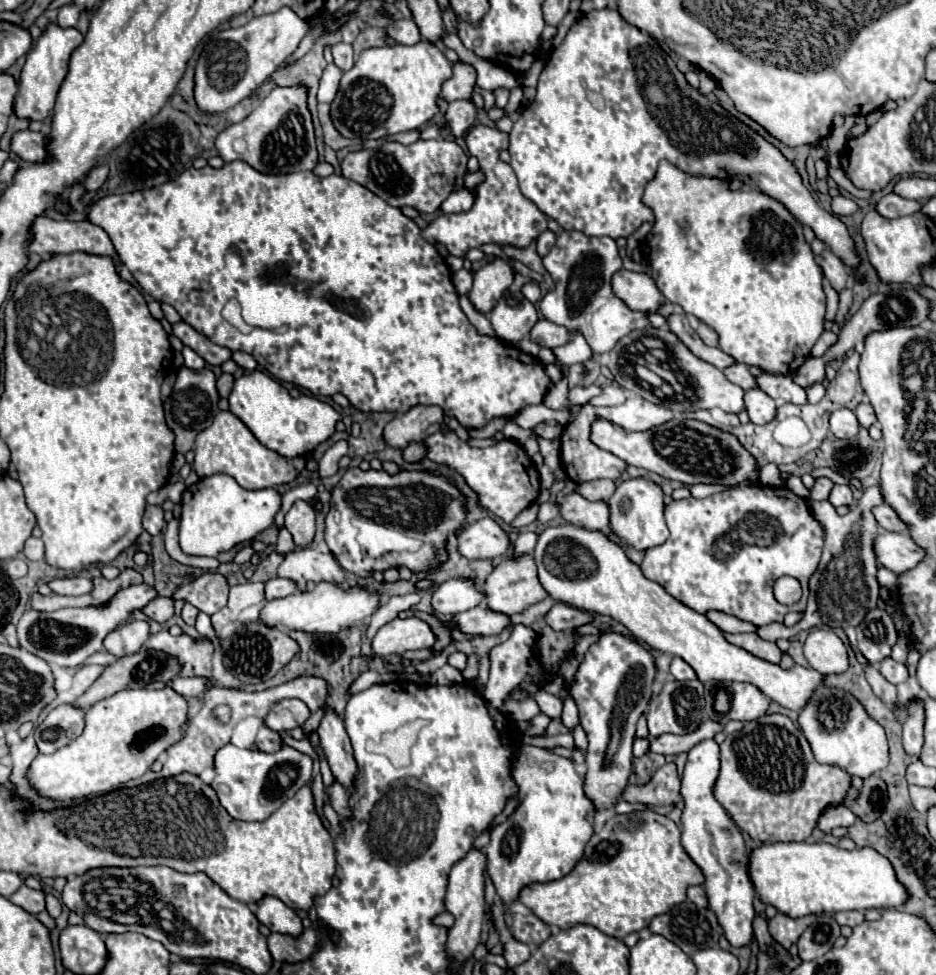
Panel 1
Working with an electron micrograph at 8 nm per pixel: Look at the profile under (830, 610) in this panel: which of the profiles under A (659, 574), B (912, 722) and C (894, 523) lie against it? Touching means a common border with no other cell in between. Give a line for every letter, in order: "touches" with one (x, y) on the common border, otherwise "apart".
A: touches (821, 552)
B: apart
C: touches (873, 514)

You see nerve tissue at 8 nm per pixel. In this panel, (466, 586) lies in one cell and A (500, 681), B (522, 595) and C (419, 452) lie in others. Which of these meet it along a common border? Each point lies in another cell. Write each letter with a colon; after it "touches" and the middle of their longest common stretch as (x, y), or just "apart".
A: apart
B: touches (482, 594)
C: apart

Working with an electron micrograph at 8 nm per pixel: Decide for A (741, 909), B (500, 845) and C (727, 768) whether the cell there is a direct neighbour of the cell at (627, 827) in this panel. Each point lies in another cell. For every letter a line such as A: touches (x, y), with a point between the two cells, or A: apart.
A: touches (691, 857)
B: touches (560, 877)
C: apart

